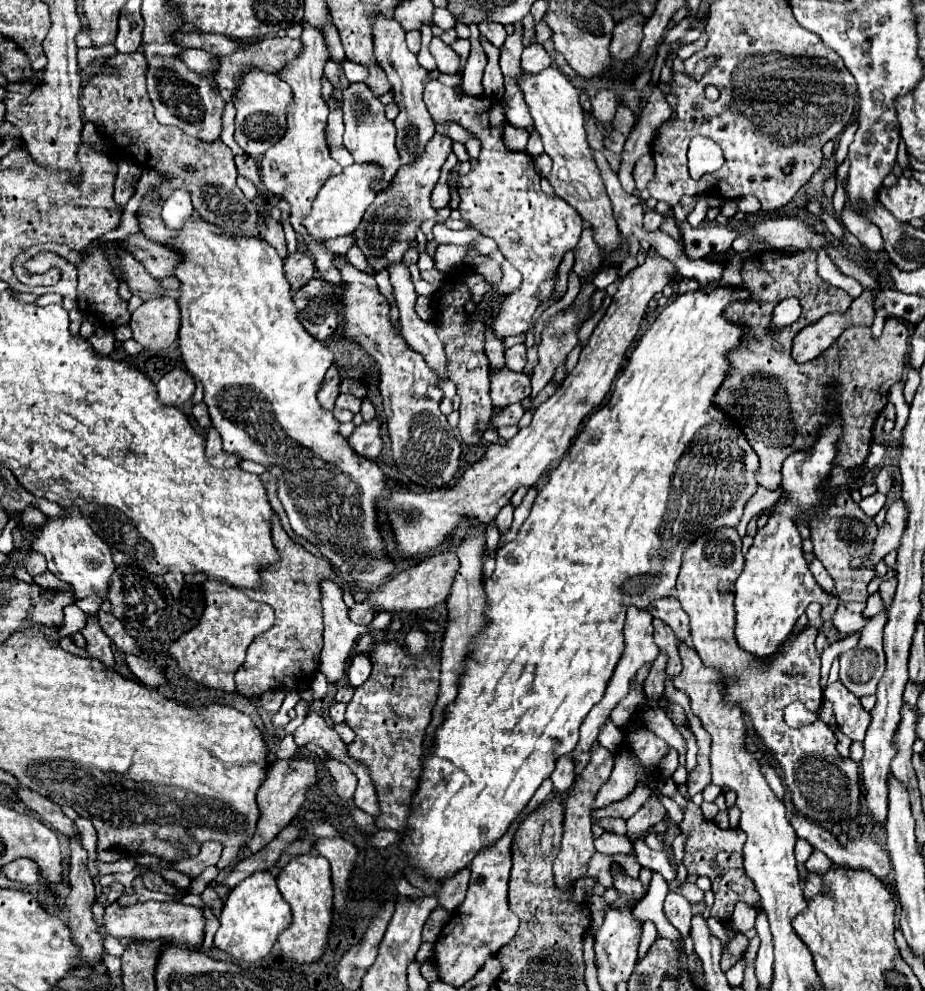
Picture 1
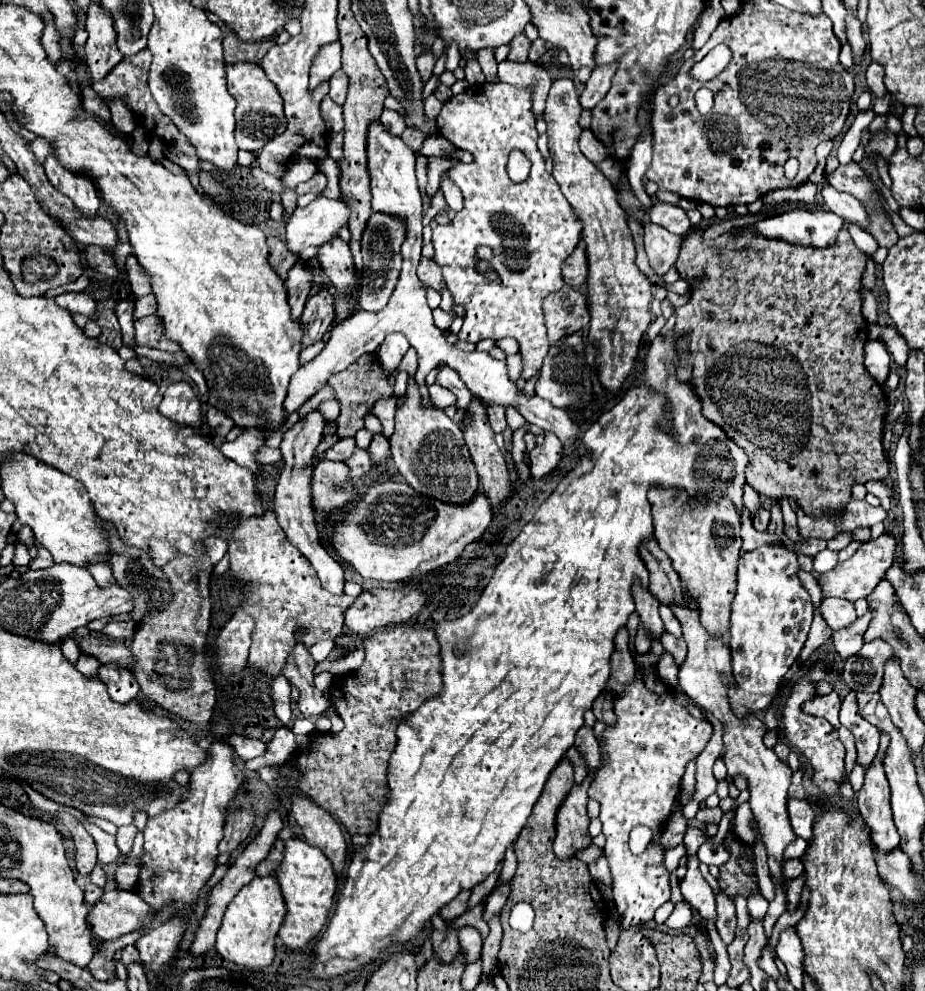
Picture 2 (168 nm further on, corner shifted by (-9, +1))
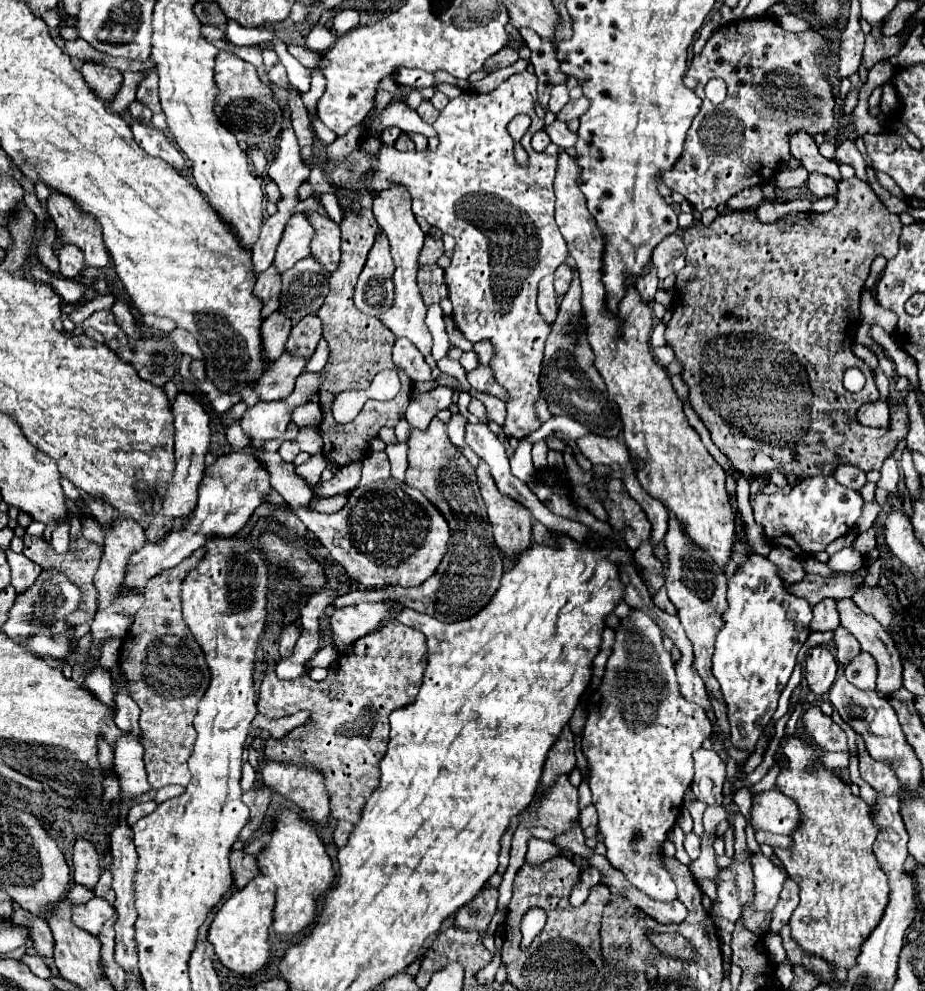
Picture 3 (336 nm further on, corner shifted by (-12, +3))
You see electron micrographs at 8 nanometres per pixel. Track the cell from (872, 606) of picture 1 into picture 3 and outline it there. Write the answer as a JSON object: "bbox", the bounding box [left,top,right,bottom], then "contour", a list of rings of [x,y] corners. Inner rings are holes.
{"bbox":[835,629,861,665],"contour":[[[835,629],[835,643],[837,643],[837,661],[847,665],[855,655],[859,655],[861,647],[859,641],[847,629]]]}

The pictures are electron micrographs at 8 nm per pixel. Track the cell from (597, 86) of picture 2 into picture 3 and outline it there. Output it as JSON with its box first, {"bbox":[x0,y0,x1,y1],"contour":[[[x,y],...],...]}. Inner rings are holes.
{"bbox":[557,97,589,123],"contour":[[[581,97],[581,99],[577,99],[577,101],[569,101],[569,103],[565,105],[565,109],[561,109],[561,113],[557,115],[557,119],[567,123],[567,121],[571,121],[571,119],[581,117],[587,109],[589,109],[589,99],[587,99],[587,97]]]}

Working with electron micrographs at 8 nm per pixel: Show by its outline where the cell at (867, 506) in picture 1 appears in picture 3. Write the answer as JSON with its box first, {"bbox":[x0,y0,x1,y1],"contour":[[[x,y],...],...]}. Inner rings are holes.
{"bbox":[751,477,863,555],"contour":[[[807,477],[789,495],[757,493],[751,499],[755,521],[765,529],[765,539],[773,545],[783,545],[797,555],[813,555],[823,551],[831,541],[855,527],[863,513],[863,497],[859,491],[847,489],[835,477]]]}

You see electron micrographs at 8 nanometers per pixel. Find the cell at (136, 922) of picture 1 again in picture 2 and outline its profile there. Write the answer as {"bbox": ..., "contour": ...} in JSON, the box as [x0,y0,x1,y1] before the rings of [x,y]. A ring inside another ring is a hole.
{"bbox":[86,891,148,939],"contour":[[[106,891],[90,909],[86,921],[98,939],[118,939],[140,929],[140,915],[148,915],[146,903],[132,891]]]}

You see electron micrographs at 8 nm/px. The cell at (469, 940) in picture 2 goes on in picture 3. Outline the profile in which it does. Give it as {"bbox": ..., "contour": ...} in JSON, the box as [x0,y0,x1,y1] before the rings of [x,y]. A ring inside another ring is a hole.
{"bbox":[455,889,497,931],"contour":[[[481,889],[473,901],[463,905],[455,915],[455,925],[467,931],[483,931],[489,927],[491,917],[497,911],[497,889]]]}

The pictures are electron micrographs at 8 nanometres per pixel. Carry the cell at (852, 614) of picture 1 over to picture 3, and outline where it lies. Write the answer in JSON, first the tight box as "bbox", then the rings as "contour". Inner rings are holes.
{"bbox":[811,599,839,631],"contour":[[[825,599],[813,607],[811,631],[835,631],[839,627],[837,617],[837,601]]]}

